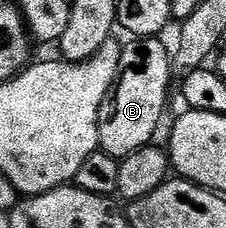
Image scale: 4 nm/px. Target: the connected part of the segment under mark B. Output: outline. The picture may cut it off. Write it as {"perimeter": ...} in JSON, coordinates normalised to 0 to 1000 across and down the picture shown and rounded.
{"perimeter":[[[712,162],[619,167],[562,180],[540,206],[540,259],[522,303],[522,346],[504,382],[460,439],[434,513],[434,632],[456,675],[487,675],[513,697],[562,693],[584,667],[668,636],[686,618],[681,583],[717,535],[717,496],[743,482],[743,425],[735,408],[752,395],[752,298],[761,303],[757,224],[735,224]]]}

